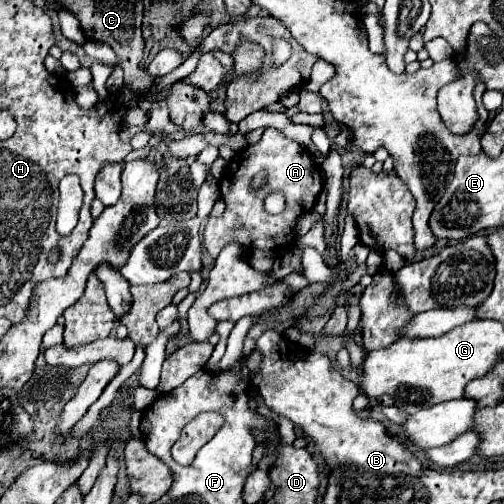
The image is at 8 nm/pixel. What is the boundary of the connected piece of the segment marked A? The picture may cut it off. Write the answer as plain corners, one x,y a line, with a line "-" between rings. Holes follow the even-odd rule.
266,129
258,143
236,151
234,159
226,167
220,179
220,197
226,203
226,211
222,217
208,219
202,235
202,247
210,257
218,257
228,243
238,243
248,253
268,251
272,255
282,255
292,247
288,239
292,225
300,215
312,211
322,185
320,165
314,155
306,147
284,137
278,129
-
262,171
266,171
266,183
256,189
252,181
-
270,191
282,191
286,195
286,209
280,215
270,215
262,207
262,201

